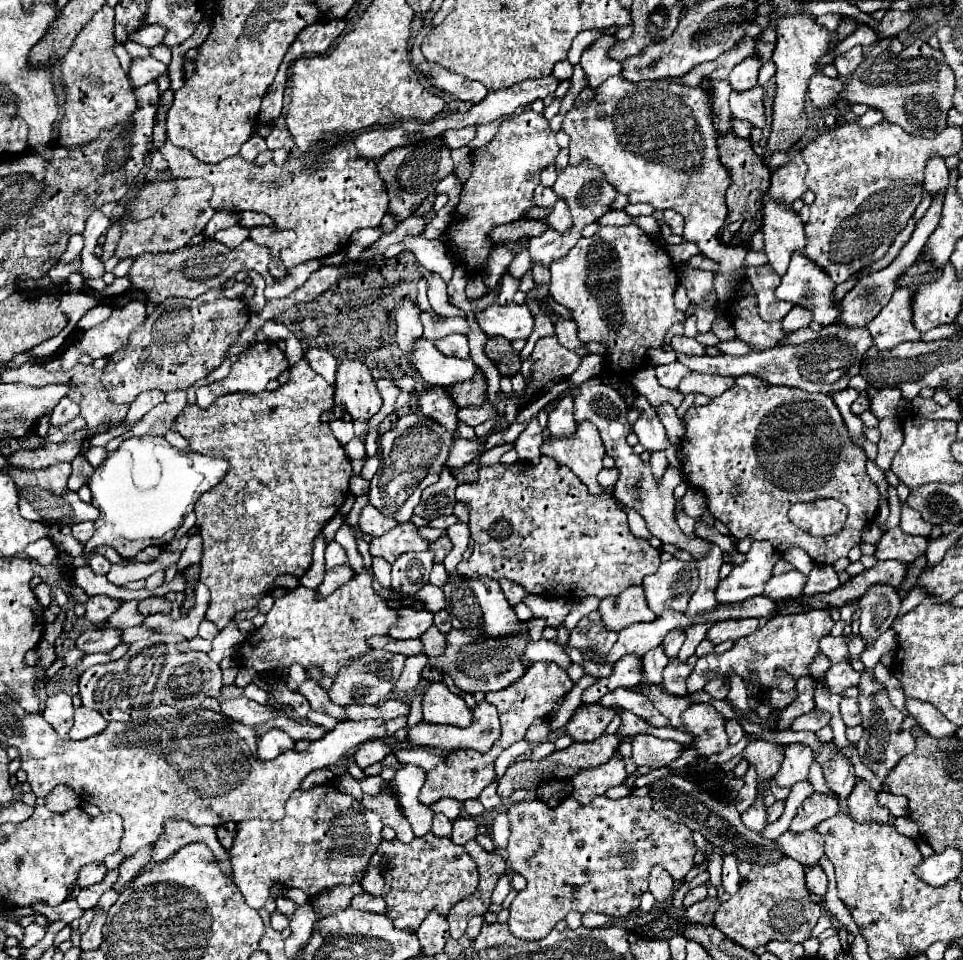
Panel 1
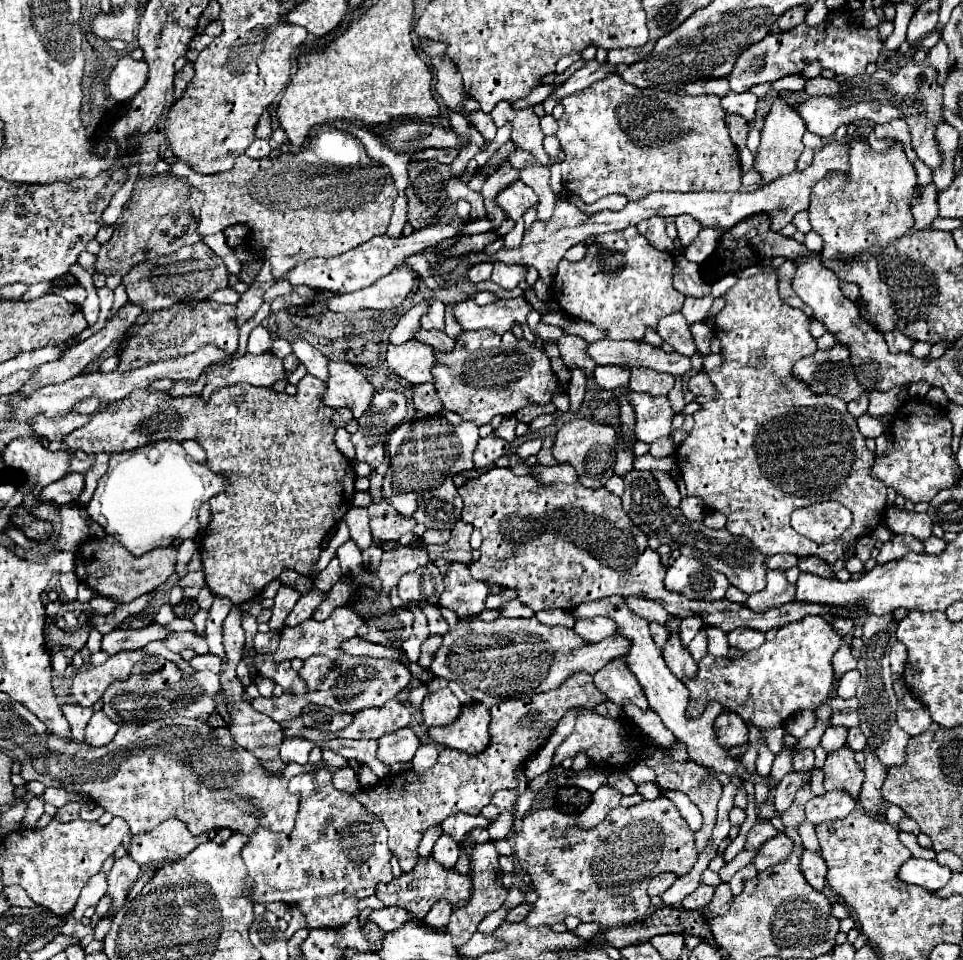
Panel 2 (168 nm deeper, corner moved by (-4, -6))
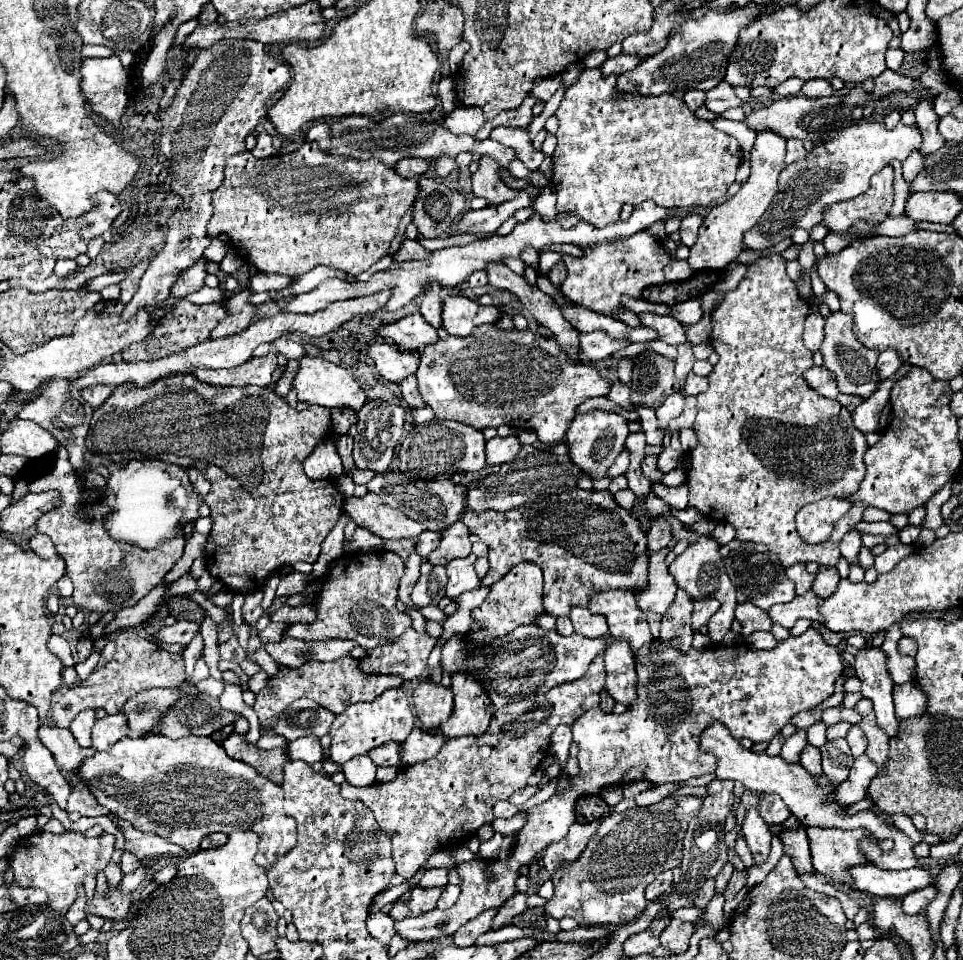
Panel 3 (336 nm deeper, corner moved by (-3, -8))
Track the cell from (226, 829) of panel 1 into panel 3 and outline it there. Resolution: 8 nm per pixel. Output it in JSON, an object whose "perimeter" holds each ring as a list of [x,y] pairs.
{"perimeter":[[[210,834],[210,836],[206,836],[206,838],[202,840],[200,848],[218,848],[218,846],[226,844],[226,840],[228,840],[226,834]]]}

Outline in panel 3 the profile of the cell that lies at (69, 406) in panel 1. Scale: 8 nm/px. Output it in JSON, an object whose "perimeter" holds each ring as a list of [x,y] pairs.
{"perimeter":[[[90,386],[86,390],[82,390],[82,398],[96,410],[108,396],[112,394],[110,386]]]}

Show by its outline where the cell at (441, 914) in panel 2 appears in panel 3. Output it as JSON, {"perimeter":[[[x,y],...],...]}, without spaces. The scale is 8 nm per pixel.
{"perimeter":[[[448,884],[448,886],[444,888],[440,900],[438,900],[438,908],[444,910],[444,908],[454,906],[454,902],[458,900],[458,896],[460,896],[460,886],[452,886],[452,884]]]}

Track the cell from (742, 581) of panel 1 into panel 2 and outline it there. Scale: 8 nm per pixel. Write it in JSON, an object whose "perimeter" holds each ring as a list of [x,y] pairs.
{"perimeter":[[[767,570],[767,588],[751,594],[747,606],[753,612],[765,612],[769,608],[781,608],[789,602],[795,602],[795,586],[787,582],[783,570]]]}

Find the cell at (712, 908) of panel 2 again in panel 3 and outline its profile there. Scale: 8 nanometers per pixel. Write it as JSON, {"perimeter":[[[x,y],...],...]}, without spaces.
{"perimeter":[[[734,870],[730,882],[728,882],[726,890],[724,890],[724,898],[726,898],[726,900],[732,900],[744,886],[746,886],[746,872],[738,872],[738,870]]]}

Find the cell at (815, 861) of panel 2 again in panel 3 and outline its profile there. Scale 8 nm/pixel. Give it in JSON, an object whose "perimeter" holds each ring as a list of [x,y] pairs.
{"perimeter":[[[806,828],[796,830],[782,830],[780,832],[784,842],[784,854],[792,858],[792,864],[798,874],[810,874],[814,872],[810,862],[810,842],[806,838]]]}

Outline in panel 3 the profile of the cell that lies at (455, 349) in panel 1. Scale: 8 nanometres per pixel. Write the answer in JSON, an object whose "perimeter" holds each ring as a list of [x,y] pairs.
{"perimeter":[[[418,312],[408,314],[394,324],[382,326],[382,330],[378,330],[378,334],[384,338],[392,338],[398,346],[416,348],[416,350],[422,350],[424,346],[440,340],[436,328],[426,324],[422,314],[418,314]]]}

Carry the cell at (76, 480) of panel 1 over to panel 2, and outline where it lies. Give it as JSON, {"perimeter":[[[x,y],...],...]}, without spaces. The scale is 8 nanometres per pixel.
{"perimeter":[[[69,474],[69,476],[63,476],[61,480],[57,480],[55,484],[45,486],[39,492],[37,498],[39,498],[39,502],[65,506],[65,504],[79,498],[83,486],[85,486],[85,476],[83,474]]]}

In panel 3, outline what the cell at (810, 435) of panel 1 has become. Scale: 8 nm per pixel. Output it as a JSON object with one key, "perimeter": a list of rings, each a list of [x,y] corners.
{"perimeter":[[[772,254],[772,256],[764,256],[760,260],[756,260],[744,280],[730,292],[726,292],[724,296],[724,302],[714,310],[712,314],[712,320],[714,320],[714,330],[712,330],[712,336],[710,336],[710,344],[712,348],[716,350],[716,354],[720,356],[718,364],[714,366],[712,374],[708,376],[708,390],[698,394],[698,414],[696,414],[696,420],[694,420],[694,430],[696,430],[696,436],[698,436],[698,446],[694,450],[688,452],[688,492],[690,492],[690,506],[700,510],[708,520],[716,520],[716,522],[726,522],[734,526],[736,530],[736,538],[738,540],[750,540],[750,542],[760,542],[760,544],[766,544],[770,552],[774,552],[780,560],[780,566],[782,568],[790,568],[792,564],[806,564],[806,562],[816,562],[816,564],[822,564],[822,566],[836,566],[838,558],[840,558],[840,550],[838,550],[838,542],[842,540],[842,536],[850,530],[856,528],[856,524],[862,520],[862,514],[864,510],[868,508],[864,502],[854,502],[852,504],[852,510],[836,524],[832,536],[822,542],[822,544],[806,544],[804,540],[798,538],[796,534],[796,526],[794,526],[794,514],[810,504],[810,502],[816,502],[816,500],[822,500],[826,496],[834,496],[834,498],[844,498],[844,500],[850,500],[852,494],[858,492],[858,486],[866,474],[864,470],[864,452],[868,448],[866,444],[866,436],[852,424],[852,416],[850,412],[838,402],[838,400],[828,400],[828,398],[822,398],[818,392],[814,392],[806,380],[802,378],[802,372],[806,368],[812,366],[812,352],[802,344],[802,328],[804,328],[804,320],[806,316],[810,314],[810,304],[802,298],[798,298],[796,290],[794,290],[794,282],[788,278],[786,274],[786,260],[780,256],[780,254]]]}

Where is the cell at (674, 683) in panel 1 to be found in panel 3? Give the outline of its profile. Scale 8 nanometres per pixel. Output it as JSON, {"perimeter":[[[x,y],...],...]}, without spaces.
{"perimeter":[[[678,590],[672,606],[662,616],[660,622],[660,640],[662,646],[670,646],[674,650],[690,650],[692,648],[692,628],[690,628],[690,616],[692,616],[692,598]]]}

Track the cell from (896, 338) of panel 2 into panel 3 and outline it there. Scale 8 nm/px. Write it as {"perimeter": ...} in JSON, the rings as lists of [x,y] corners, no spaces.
{"perimeter":[[[882,350],[880,352],[880,358],[878,358],[878,376],[882,380],[890,378],[902,364],[902,358],[898,358],[898,352],[896,350]]]}

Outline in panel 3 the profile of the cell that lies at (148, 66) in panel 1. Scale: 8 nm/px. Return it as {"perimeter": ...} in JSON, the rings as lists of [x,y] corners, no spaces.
{"perimeter":[[[118,56],[108,58],[84,58],[82,62],[82,94],[90,102],[96,114],[102,114],[114,128],[122,128],[122,115],[128,102],[128,84],[130,84],[130,70],[122,66]]]}

